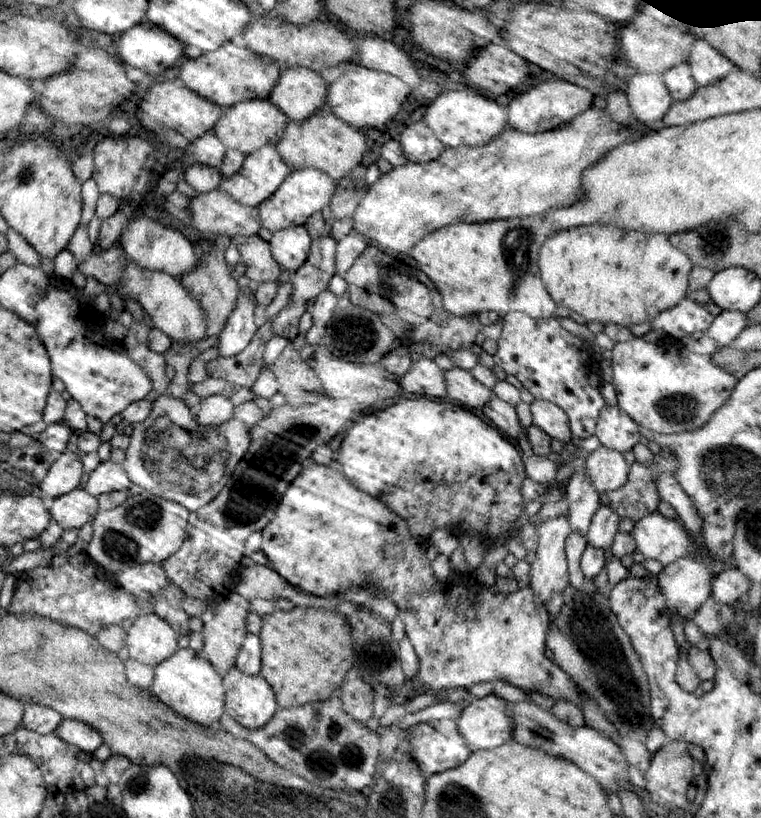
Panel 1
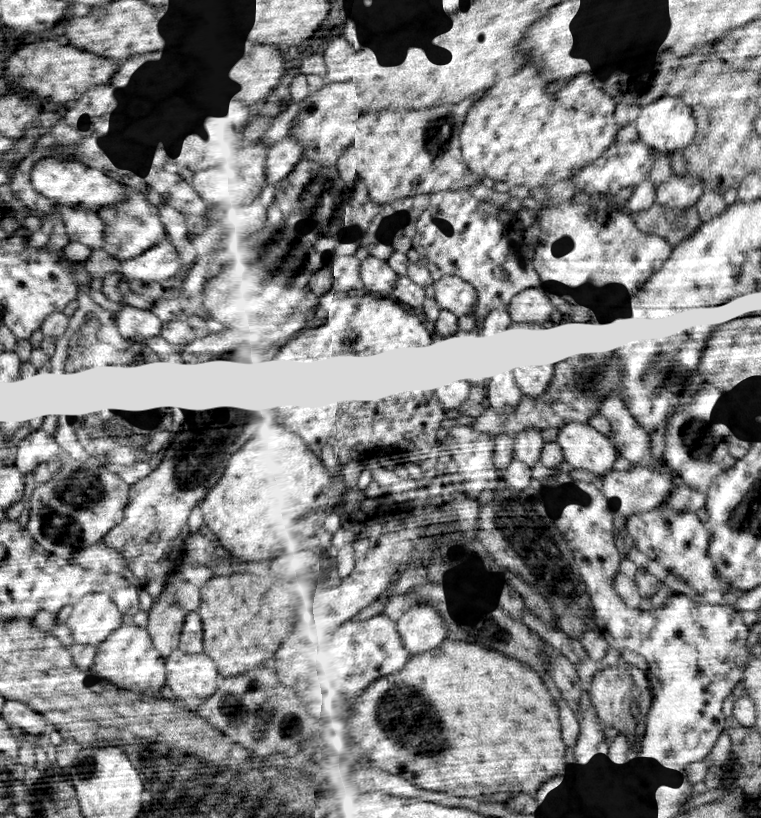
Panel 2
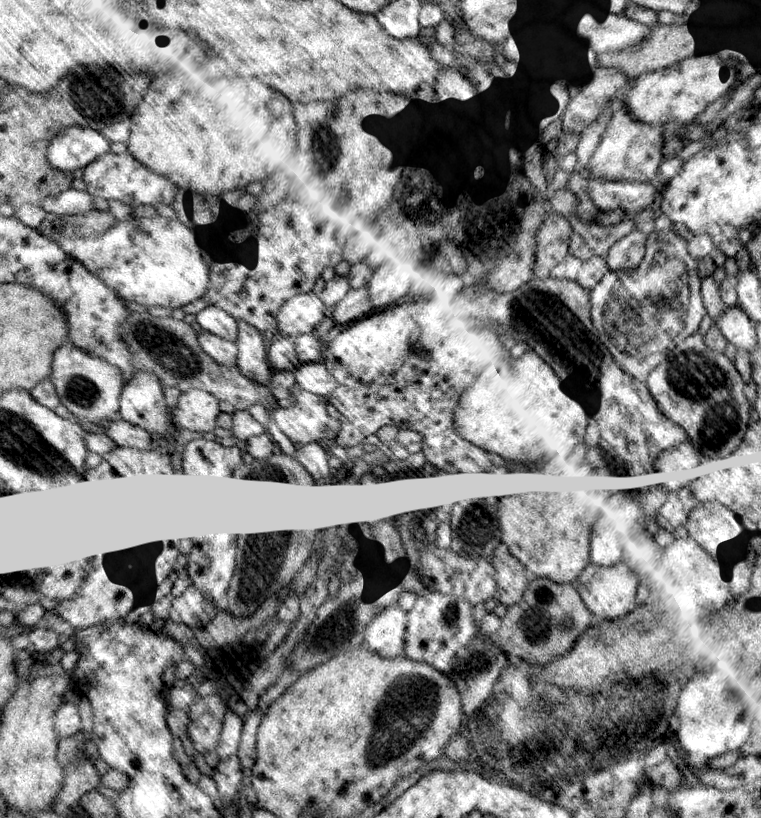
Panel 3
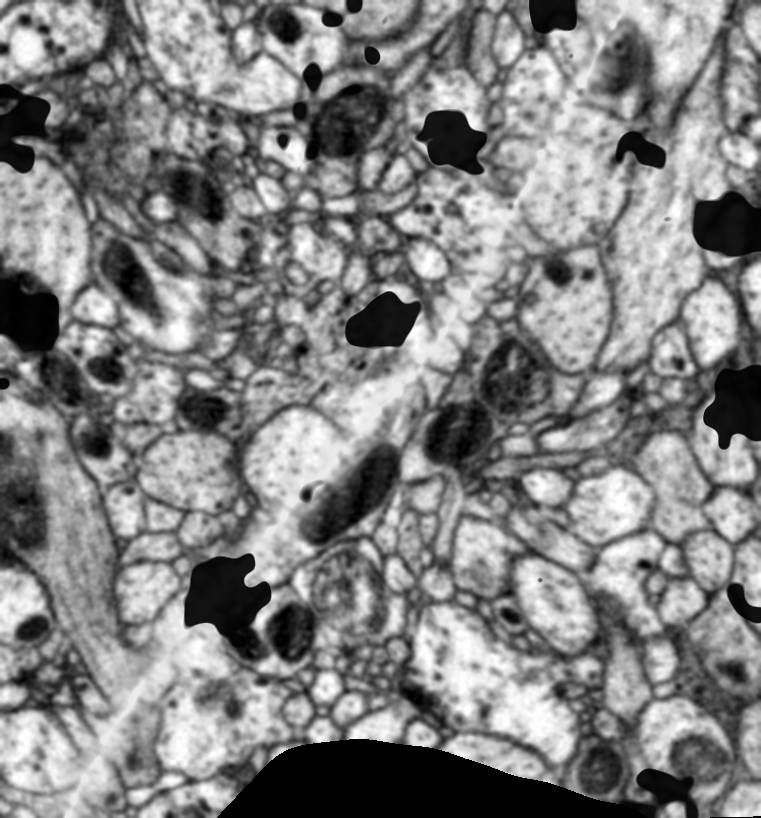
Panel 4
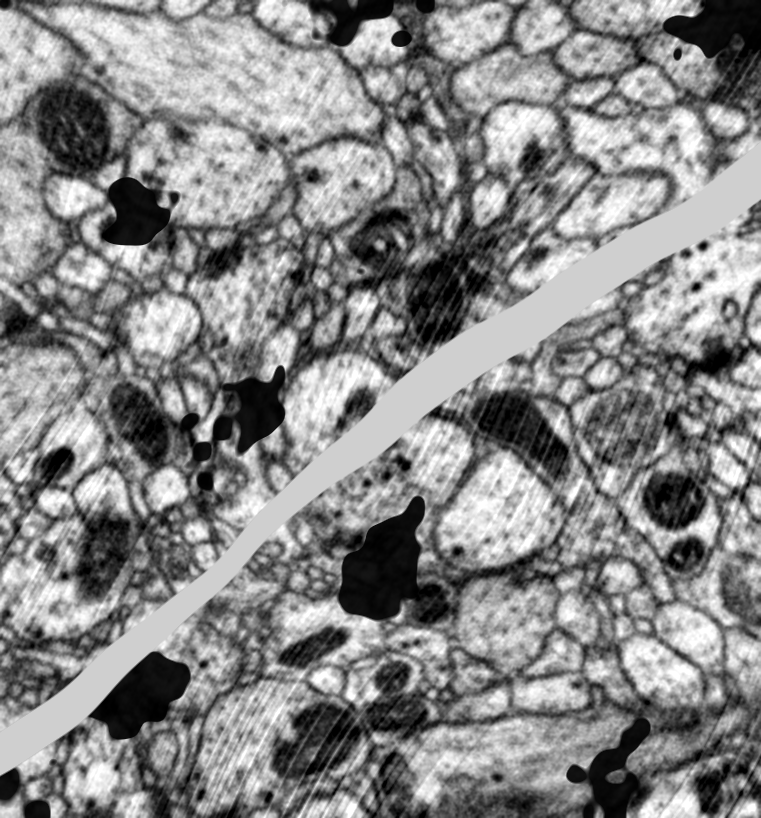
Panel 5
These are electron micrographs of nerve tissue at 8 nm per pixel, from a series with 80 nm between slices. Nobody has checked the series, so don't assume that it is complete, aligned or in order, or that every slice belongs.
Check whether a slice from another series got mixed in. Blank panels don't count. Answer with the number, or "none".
none

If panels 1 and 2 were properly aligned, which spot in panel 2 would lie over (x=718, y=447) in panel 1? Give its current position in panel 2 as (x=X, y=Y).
(x=654, y=352)

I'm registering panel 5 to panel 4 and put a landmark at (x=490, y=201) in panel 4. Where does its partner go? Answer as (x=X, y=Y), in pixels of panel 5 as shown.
(x=230, y=278)

